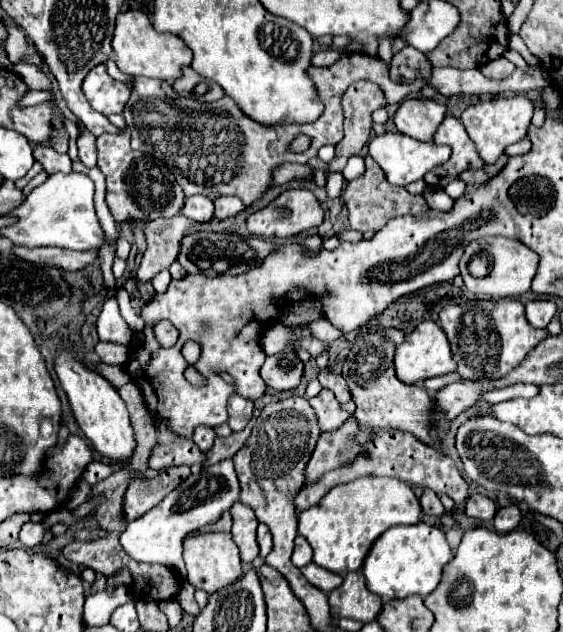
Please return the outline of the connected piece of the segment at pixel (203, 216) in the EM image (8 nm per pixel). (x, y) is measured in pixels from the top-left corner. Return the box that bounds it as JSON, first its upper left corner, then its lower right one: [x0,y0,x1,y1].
[182,195,214,221]

